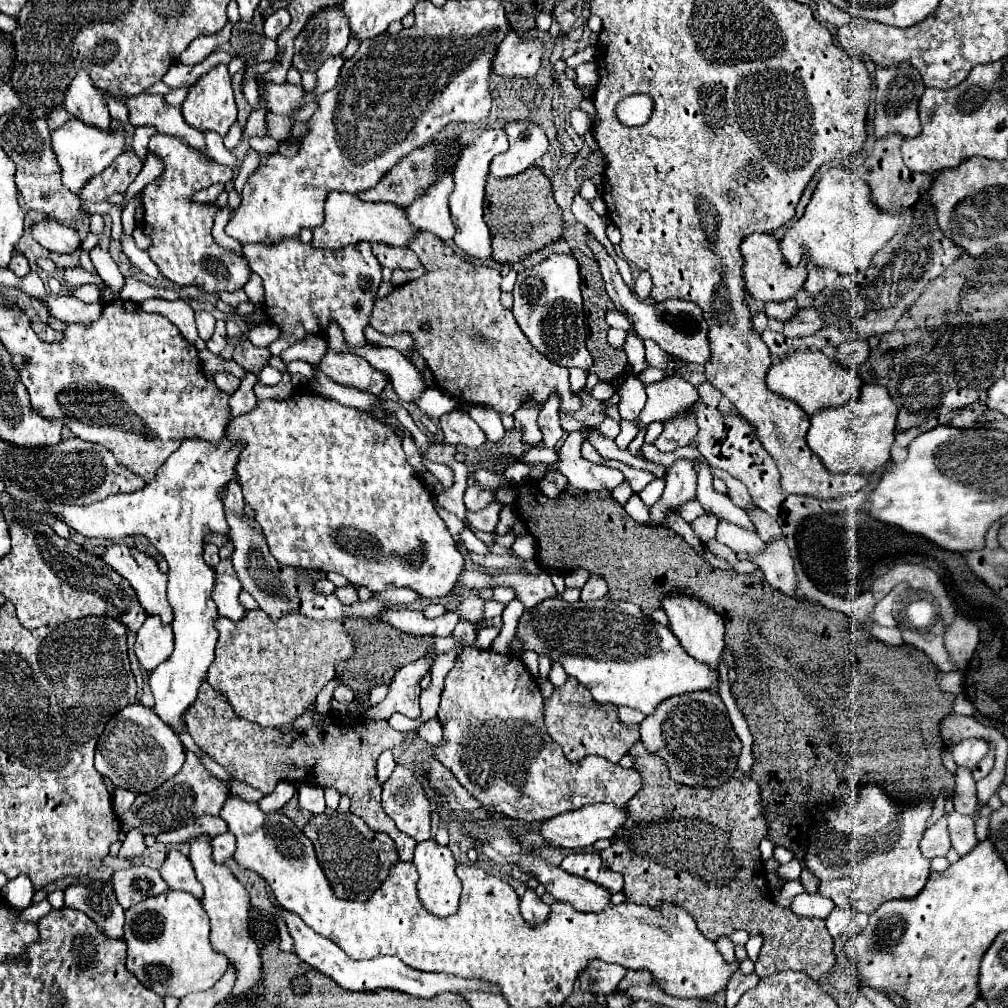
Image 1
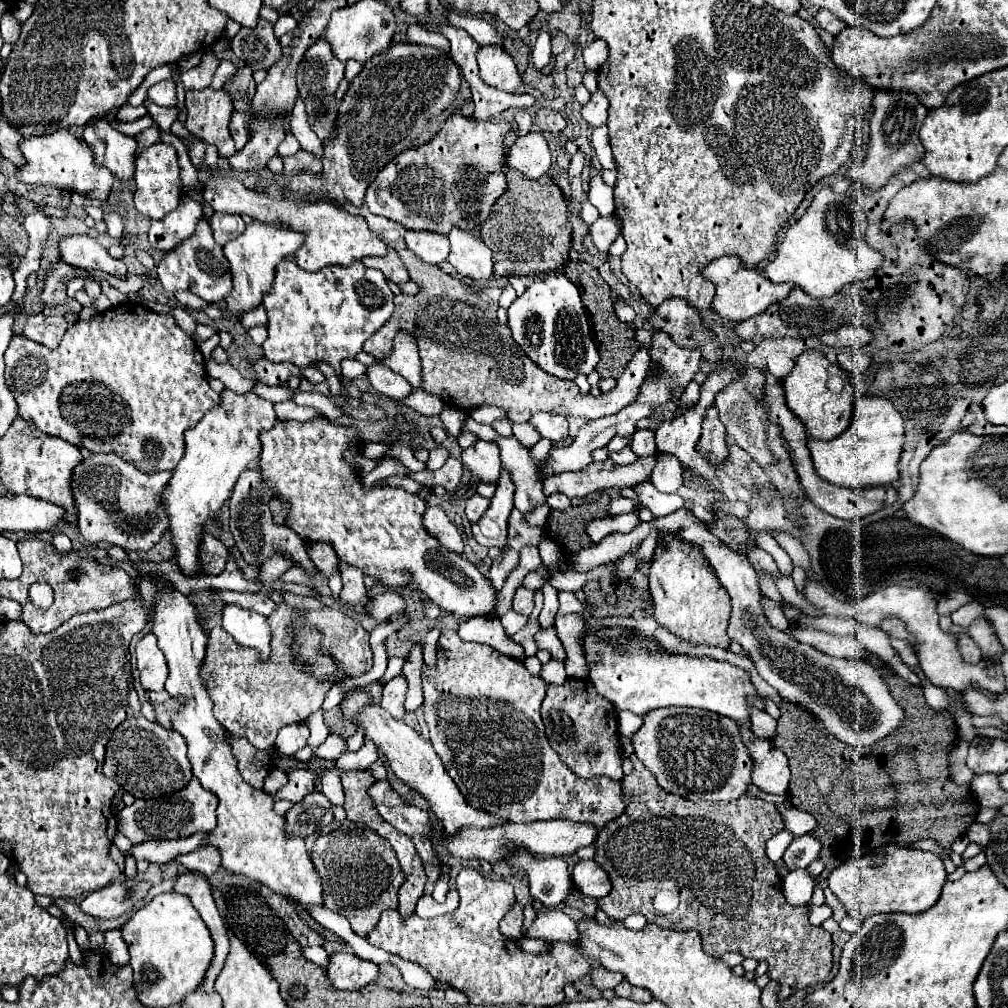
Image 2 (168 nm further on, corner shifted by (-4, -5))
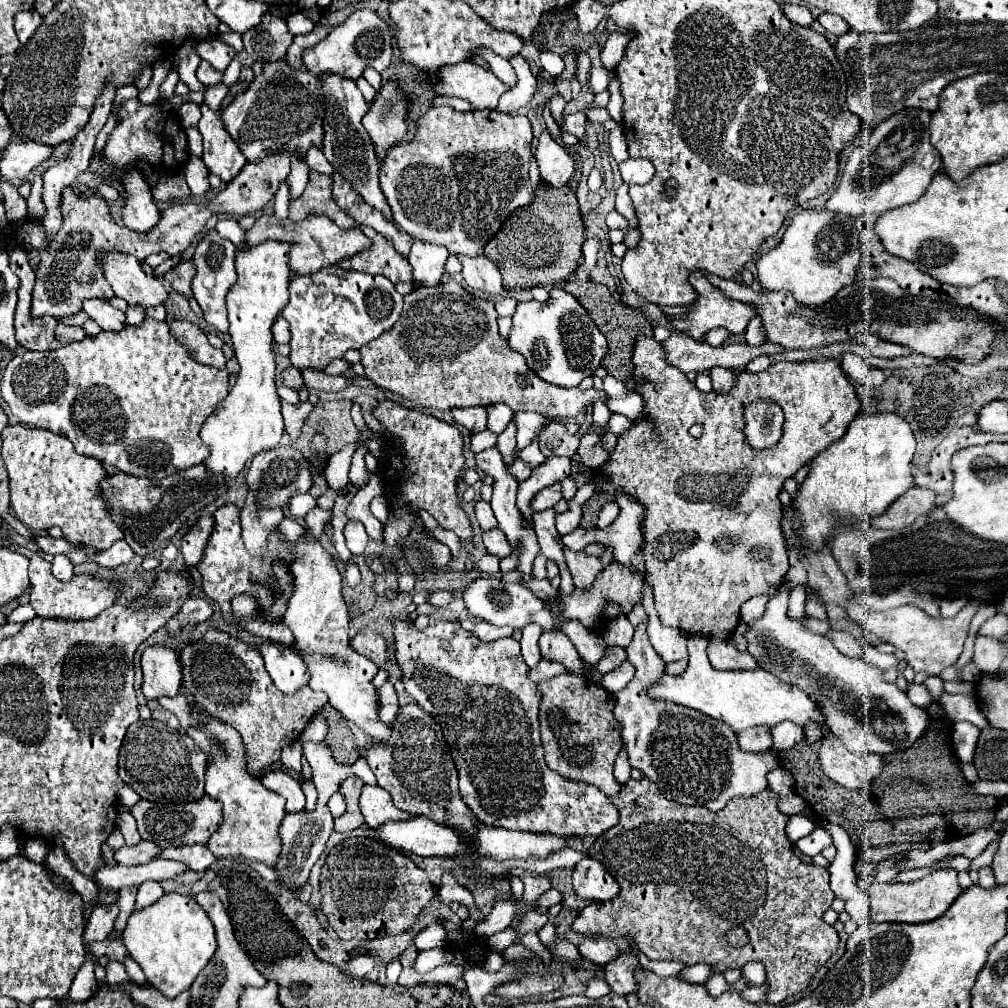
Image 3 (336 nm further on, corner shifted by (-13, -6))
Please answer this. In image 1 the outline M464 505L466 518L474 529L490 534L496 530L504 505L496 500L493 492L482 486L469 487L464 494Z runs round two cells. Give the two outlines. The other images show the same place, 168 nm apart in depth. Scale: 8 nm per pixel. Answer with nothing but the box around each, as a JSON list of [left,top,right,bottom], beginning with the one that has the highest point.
[[464,486,496,512],[466,500,503,534]]

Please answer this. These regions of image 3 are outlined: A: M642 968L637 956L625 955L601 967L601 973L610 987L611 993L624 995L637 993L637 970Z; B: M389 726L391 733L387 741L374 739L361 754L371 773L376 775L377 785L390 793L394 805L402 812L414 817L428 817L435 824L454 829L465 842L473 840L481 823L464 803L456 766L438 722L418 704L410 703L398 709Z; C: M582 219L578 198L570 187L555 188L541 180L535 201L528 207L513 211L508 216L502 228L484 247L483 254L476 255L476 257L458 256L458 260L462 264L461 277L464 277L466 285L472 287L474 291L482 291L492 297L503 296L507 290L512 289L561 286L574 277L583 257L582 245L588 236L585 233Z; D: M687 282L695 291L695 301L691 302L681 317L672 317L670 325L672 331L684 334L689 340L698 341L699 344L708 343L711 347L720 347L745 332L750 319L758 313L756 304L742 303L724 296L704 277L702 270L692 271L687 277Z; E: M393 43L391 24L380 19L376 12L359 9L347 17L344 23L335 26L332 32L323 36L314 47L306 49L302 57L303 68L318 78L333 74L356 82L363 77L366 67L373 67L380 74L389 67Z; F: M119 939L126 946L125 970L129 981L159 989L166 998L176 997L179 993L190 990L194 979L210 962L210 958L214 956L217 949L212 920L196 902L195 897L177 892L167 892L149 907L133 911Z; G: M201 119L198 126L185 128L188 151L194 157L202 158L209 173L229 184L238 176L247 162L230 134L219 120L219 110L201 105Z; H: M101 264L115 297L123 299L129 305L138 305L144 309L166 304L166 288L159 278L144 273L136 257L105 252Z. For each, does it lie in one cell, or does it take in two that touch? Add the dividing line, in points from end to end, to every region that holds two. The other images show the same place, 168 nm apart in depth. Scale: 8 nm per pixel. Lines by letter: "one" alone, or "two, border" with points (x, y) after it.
A: one
B: one
C: two, border (483, 253), (497, 267), (501, 275), (502, 286), (506, 290)
D: two, border (732, 337), (726, 330), (719, 327), (713, 329), (704, 337), (705, 342)
E: one
F: two, border (127, 955), (143, 970), (149, 985)
G: two, border (197, 126), (197, 130), (203, 140), (202, 157)
H: one

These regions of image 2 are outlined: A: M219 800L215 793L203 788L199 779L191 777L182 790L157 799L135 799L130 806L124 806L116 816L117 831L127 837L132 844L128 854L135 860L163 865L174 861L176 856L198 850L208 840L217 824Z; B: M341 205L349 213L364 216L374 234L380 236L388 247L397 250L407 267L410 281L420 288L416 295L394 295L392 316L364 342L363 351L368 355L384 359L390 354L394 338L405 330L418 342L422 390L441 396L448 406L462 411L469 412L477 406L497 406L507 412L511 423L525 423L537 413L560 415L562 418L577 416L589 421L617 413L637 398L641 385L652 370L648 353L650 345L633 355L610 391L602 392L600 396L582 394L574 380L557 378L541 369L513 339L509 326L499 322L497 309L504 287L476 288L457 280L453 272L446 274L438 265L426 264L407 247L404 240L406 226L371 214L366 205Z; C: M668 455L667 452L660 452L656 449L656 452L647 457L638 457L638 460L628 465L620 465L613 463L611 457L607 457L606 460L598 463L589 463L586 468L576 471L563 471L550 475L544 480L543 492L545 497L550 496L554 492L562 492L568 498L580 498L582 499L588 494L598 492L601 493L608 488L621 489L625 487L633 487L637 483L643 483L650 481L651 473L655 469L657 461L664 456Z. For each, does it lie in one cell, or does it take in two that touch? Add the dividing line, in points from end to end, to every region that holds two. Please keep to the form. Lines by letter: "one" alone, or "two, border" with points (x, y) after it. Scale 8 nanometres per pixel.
A: two, border (209, 833), (207, 831), (196, 831), (185, 837), (147, 839), (134, 845)
B: one
C: one

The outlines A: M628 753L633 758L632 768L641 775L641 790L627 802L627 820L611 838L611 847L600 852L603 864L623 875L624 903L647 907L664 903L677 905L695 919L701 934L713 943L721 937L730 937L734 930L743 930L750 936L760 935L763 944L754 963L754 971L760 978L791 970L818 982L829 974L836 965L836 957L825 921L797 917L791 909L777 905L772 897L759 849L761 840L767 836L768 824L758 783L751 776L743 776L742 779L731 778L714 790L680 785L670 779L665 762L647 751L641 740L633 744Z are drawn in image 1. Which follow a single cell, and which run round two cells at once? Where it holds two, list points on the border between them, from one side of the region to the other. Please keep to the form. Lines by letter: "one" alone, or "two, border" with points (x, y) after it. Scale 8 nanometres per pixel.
A: one

